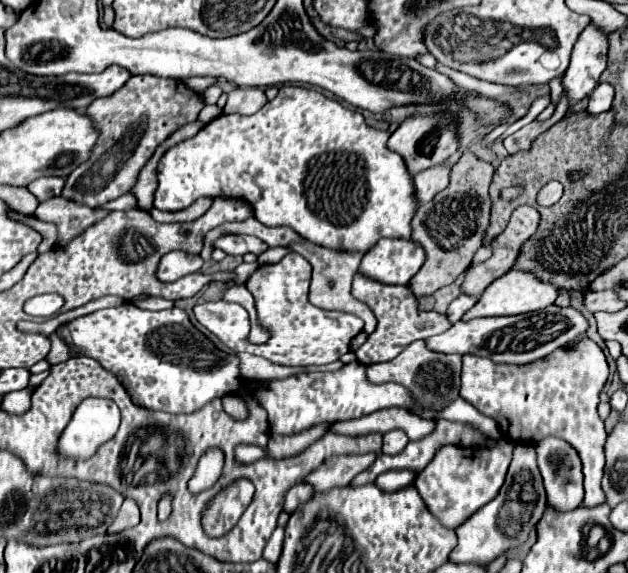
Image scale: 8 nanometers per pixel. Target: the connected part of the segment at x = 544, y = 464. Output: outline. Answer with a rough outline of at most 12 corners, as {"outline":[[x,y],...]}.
{"outline":[[536,443],[548,503],[570,511],[584,499],[576,449]]}

